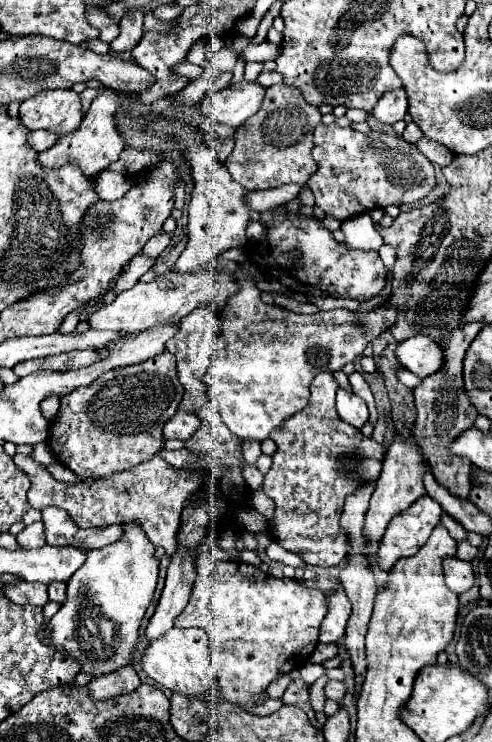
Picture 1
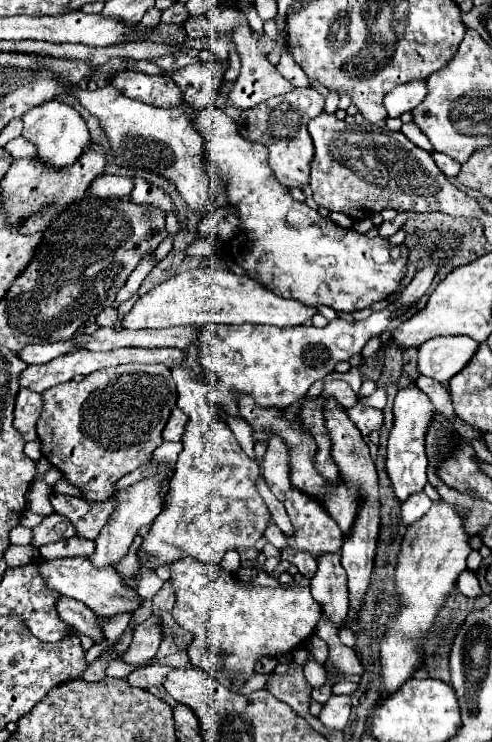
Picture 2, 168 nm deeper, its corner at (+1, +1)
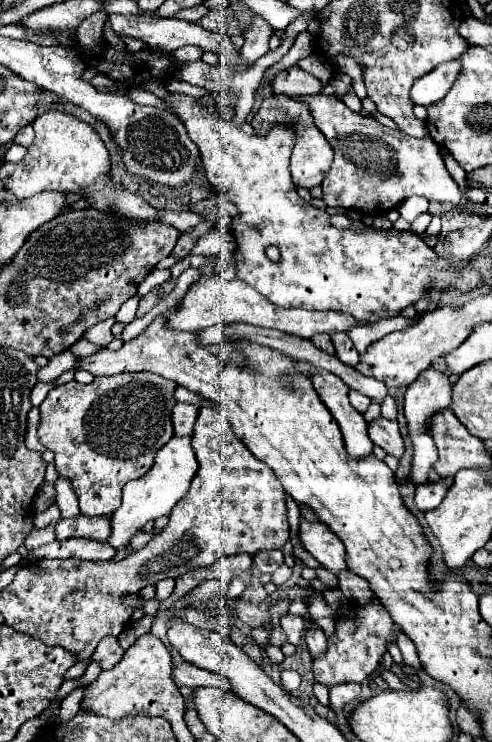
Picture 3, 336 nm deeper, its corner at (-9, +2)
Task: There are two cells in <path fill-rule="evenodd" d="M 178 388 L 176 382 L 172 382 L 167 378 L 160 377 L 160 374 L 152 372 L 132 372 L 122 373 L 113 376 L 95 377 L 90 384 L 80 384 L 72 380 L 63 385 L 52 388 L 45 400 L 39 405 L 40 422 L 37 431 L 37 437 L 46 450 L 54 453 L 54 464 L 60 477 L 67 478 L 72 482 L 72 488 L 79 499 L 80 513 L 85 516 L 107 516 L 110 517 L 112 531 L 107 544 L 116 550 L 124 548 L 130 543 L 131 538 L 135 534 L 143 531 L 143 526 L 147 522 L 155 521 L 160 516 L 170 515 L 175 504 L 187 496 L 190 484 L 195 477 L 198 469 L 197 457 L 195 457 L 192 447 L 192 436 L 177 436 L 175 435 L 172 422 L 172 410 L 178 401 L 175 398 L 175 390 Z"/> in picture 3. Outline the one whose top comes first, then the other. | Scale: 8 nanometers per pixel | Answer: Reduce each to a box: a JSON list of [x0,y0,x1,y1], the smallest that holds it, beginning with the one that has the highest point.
[[37,372,178,516],[107,435,198,550]]

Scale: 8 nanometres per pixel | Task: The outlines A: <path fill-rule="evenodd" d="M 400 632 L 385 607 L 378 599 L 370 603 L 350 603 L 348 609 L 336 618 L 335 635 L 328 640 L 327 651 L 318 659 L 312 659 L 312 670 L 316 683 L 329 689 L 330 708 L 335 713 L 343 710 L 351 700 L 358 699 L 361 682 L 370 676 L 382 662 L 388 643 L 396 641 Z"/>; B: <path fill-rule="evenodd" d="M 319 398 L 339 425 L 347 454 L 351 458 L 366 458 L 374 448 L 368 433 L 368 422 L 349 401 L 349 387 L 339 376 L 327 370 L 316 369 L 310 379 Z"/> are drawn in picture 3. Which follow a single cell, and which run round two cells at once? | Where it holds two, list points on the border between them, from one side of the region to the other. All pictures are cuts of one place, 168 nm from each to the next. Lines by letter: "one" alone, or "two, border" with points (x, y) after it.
A: two, border (360, 685), (354, 682), (341, 683), (334, 685), (330, 689)
B: one

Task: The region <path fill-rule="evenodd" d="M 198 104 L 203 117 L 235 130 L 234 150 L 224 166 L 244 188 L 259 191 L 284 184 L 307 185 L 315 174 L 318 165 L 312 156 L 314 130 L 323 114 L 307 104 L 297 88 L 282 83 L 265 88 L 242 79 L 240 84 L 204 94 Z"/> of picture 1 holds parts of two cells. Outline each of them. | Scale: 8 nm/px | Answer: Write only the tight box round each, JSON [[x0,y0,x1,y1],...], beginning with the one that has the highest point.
[[198,79,265,131],[224,84,321,191]]

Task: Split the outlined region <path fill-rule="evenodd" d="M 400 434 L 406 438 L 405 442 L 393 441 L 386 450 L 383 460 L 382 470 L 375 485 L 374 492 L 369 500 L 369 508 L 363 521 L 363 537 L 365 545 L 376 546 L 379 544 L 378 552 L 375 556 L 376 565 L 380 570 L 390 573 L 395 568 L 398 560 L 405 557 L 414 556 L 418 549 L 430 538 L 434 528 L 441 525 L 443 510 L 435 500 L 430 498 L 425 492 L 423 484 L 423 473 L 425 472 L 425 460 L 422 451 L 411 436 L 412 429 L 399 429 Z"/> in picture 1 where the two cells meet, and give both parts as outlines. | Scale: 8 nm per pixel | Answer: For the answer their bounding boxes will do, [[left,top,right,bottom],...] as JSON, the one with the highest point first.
[[363,429,426,546],[375,494,442,573]]

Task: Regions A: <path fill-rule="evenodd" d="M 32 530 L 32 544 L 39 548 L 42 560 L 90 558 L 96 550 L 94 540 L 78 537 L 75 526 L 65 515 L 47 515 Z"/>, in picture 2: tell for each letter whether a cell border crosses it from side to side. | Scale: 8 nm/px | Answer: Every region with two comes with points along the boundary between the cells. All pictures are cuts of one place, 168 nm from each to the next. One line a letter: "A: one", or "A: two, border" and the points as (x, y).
A: two, border (76, 536), (49, 542), (37, 547)

